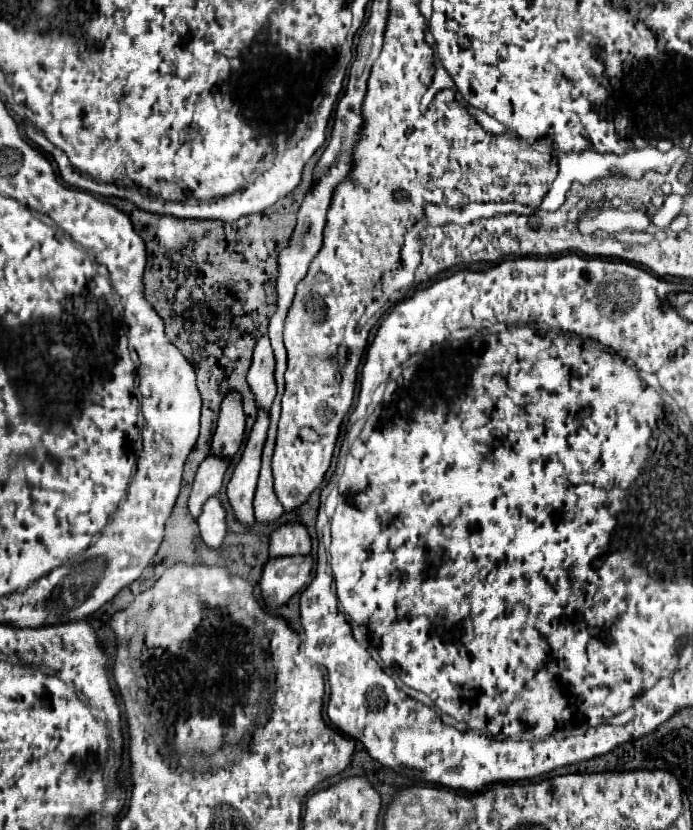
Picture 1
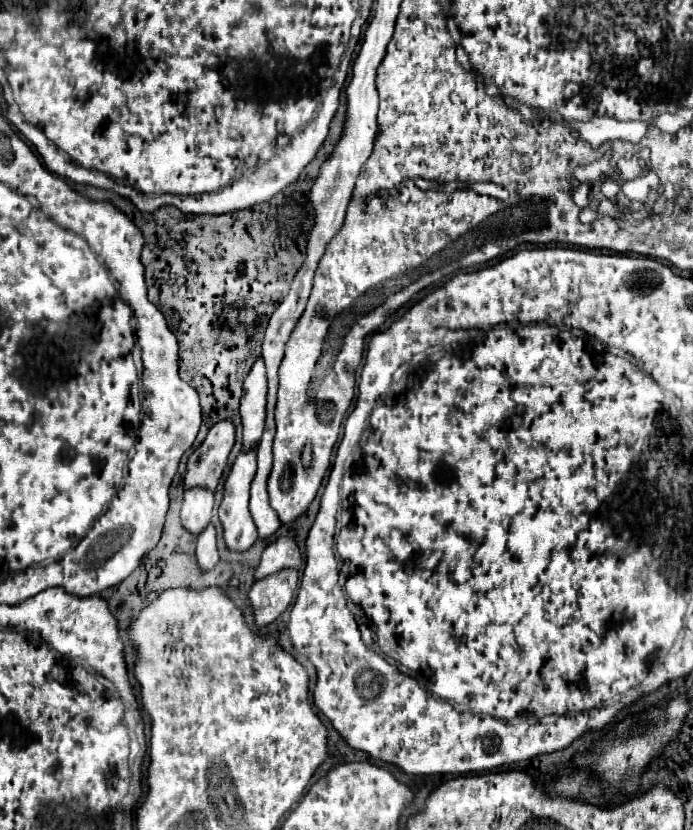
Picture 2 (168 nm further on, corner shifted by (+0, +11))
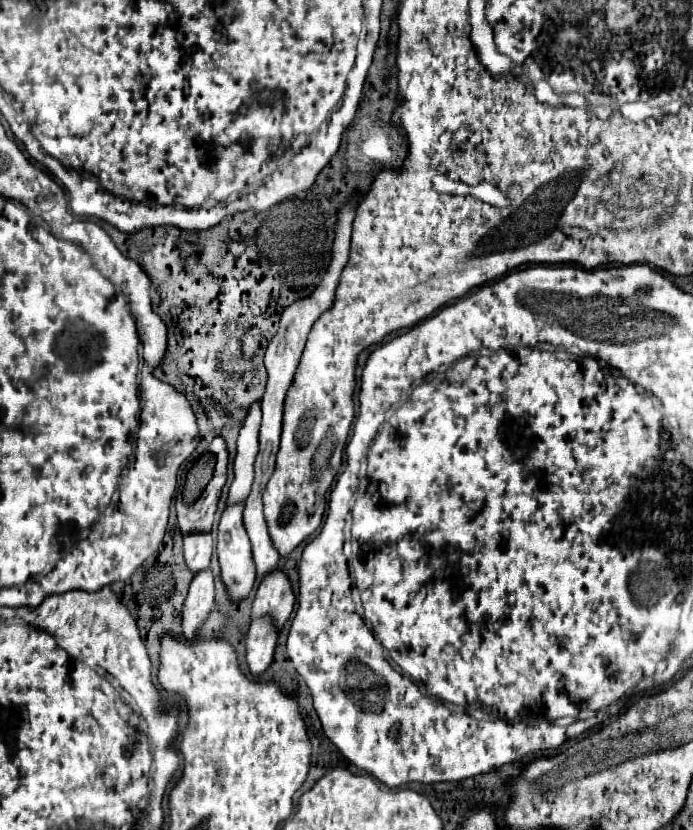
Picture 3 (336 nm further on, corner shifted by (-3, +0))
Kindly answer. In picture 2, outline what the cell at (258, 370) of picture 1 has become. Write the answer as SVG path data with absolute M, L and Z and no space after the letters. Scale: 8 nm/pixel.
M256 358L252 370L248 372L244 380L244 396L240 404L240 416L242 416L242 448L252 448L264 430L266 420L266 366L262 358Z

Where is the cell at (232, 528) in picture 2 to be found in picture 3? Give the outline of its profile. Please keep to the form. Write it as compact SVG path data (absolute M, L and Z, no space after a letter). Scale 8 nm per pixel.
M241 505L227 507L219 521L217 533L217 557L221 567L221 579L233 603L243 601L255 583L253 557L249 555L249 537L241 523Z

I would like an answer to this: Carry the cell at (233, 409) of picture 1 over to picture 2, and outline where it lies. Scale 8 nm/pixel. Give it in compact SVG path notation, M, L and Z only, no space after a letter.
M222 420L220 424L214 424L202 446L188 458L188 470L184 476L186 488L204 486L212 492L216 490L216 484L226 468L228 454L234 446L236 428L230 422L232 420Z

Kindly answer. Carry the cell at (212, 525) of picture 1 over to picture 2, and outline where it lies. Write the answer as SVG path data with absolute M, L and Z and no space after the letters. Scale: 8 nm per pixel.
M210 522L202 534L198 536L198 548L196 548L196 556L200 562L202 570L210 570L216 562L218 562L218 546L216 546L216 530L214 524Z

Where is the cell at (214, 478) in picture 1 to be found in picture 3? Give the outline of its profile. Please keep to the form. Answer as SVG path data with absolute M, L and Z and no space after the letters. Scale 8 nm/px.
M185 535L185 563L193 573L199 573L209 567L209 559L213 553L211 535Z

